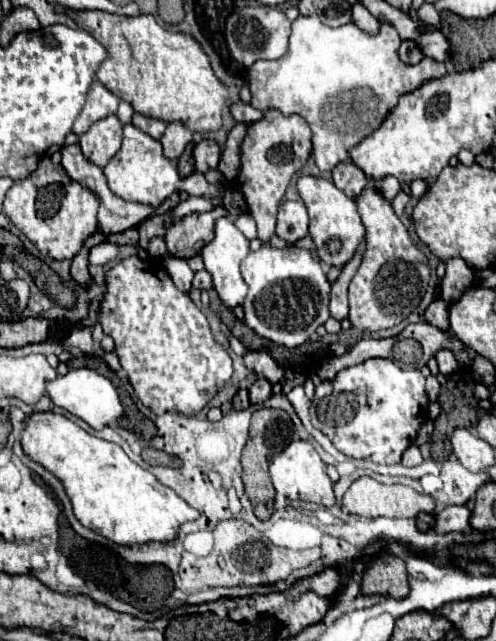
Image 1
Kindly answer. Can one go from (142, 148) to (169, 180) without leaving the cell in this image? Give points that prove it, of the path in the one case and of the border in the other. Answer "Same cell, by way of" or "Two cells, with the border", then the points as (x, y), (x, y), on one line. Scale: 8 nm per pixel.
Same cell, by way of (145, 164)

